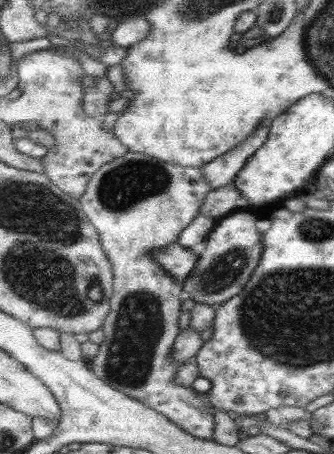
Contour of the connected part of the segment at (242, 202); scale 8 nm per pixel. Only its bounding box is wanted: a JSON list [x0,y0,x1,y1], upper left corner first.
[199,183,248,221]

